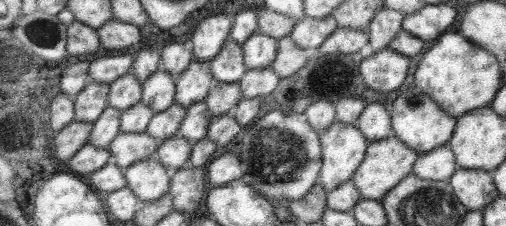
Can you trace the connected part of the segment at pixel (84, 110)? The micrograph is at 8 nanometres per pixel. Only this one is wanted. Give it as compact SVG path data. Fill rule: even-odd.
M90 81L73 99L75 119L93 123L109 105L109 84Z

